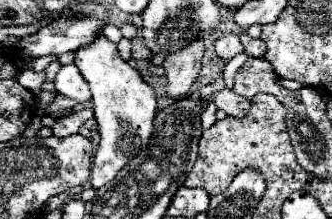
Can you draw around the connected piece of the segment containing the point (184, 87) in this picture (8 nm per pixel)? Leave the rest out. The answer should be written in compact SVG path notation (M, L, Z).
M202 39L192 41L184 49L172 53L164 61L166 69L166 93L172 97L184 97L192 93L192 83L198 77L200 61L204 55L204 43Z

